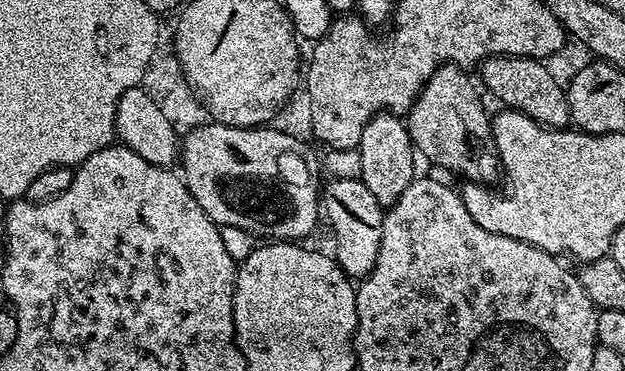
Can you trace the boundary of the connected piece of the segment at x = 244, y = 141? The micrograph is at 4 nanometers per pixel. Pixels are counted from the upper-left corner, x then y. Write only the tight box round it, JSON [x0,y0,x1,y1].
[180,120,320,240]

